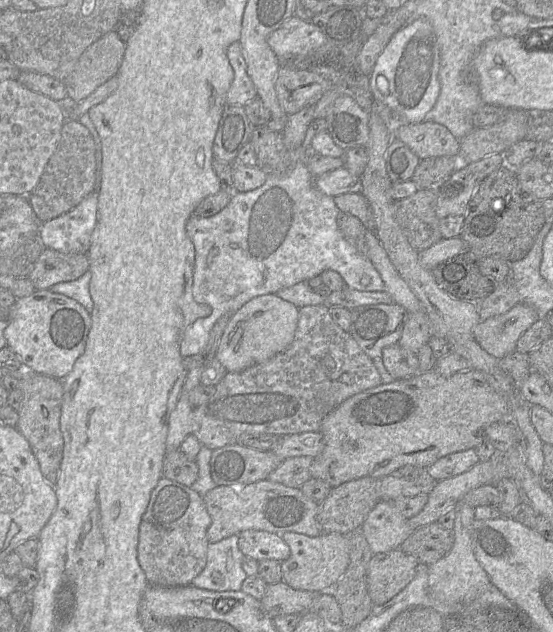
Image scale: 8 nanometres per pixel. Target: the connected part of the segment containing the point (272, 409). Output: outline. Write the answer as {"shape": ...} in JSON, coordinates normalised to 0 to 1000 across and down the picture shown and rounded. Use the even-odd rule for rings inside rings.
{"shape":[[[582,481],[575,484],[553,484],[541,489],[539,498],[539,514],[535,519],[533,532],[530,541],[514,555],[499,560],[486,570],[454,579],[434,589],[410,589],[409,593],[398,601],[398,604],[389,609],[389,622],[376,634],[374,639],[363,642],[347,642],[345,647],[345,672],[347,684],[367,706],[376,707],[382,712],[391,712],[394,709],[405,707],[409,704],[430,703],[445,691],[461,690],[468,687],[488,687],[503,691],[512,691],[528,687],[541,687],[559,682],[577,682],[582,665],[606,646],[609,646],[626,631],[662,619],[665,616],[676,614],[691,608],[691,601],[684,585],[675,576],[671,566],[667,566],[658,555],[651,551],[647,543],[640,535],[626,524],[617,521],[599,503],[595,487]],[[597,562],[608,571],[608,582],[602,589],[591,587],[582,579],[582,568]]]}

